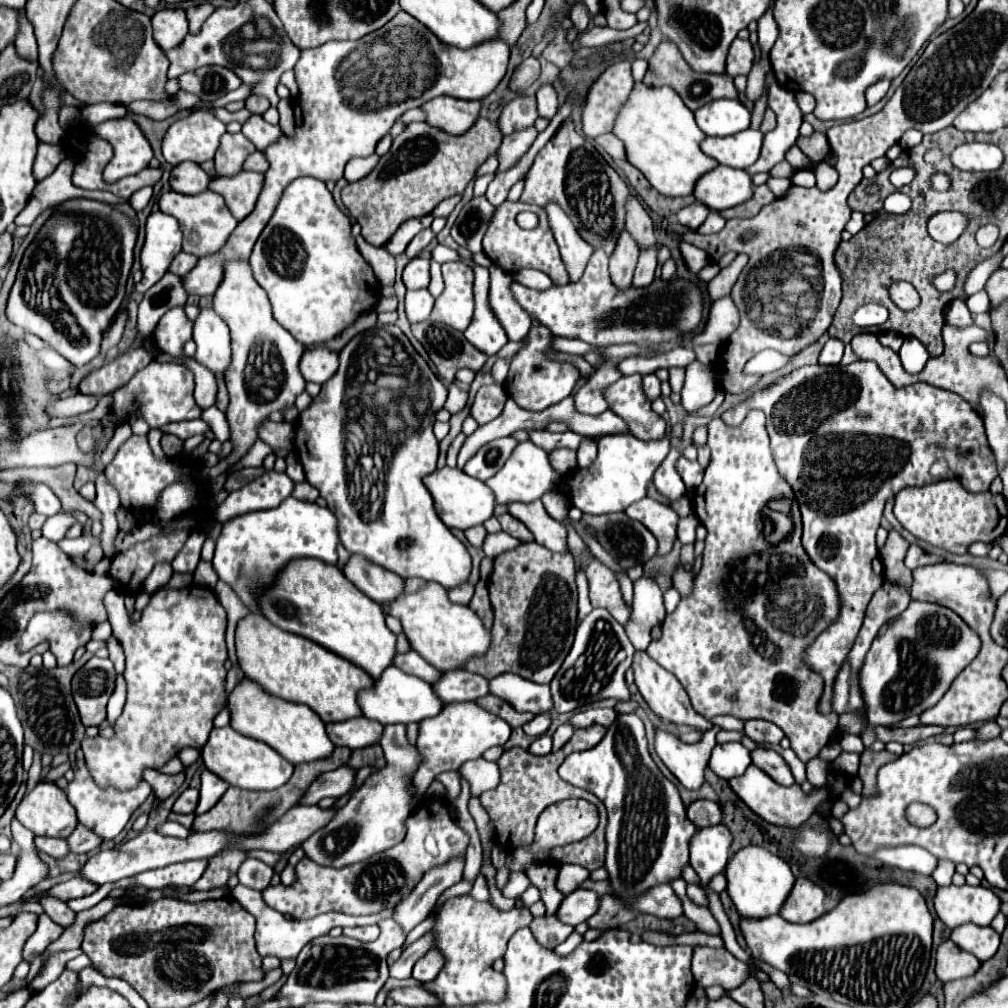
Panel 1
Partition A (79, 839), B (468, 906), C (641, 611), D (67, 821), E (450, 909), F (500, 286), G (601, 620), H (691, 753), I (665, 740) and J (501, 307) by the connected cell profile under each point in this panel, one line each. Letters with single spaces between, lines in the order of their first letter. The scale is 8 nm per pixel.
A
B E
C
D
F J
G
H I

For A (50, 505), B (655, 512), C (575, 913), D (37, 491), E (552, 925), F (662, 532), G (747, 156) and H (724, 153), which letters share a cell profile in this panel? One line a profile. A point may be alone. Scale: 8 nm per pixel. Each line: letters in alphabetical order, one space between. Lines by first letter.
A D
B F
C
E
G H

